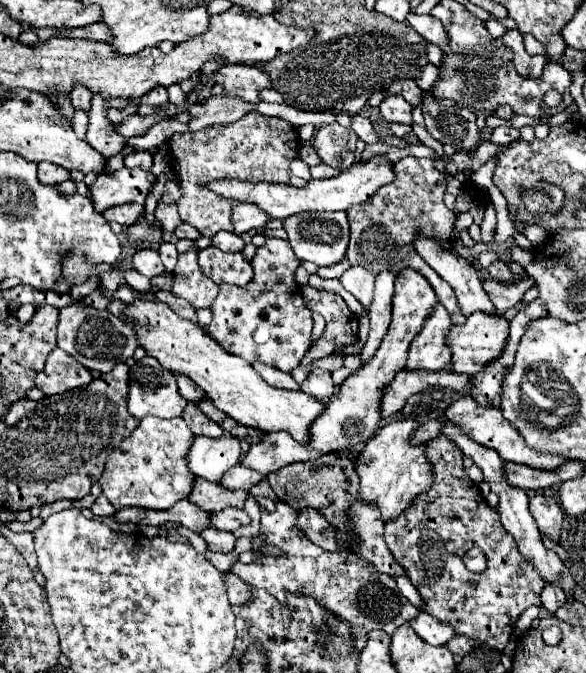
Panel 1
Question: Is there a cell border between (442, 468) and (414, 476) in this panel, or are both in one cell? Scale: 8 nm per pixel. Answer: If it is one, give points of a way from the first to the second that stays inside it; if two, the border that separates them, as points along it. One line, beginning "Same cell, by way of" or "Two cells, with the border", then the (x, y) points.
Two cells, with the border (401, 514), (412, 505), (416, 497), (428, 492), (428, 489), (432, 488), (434, 476), (432, 465), (430, 465), (427, 458), (425, 445)

